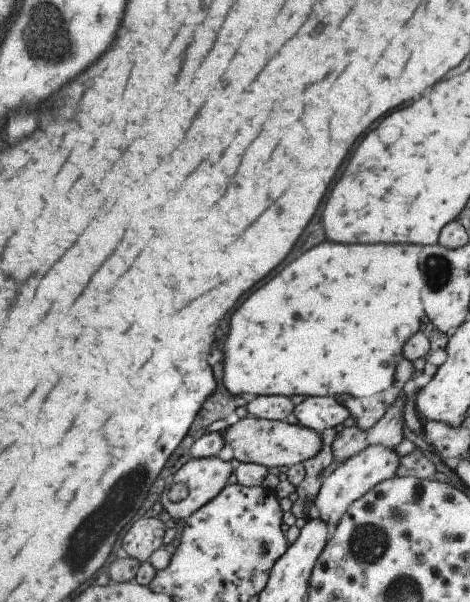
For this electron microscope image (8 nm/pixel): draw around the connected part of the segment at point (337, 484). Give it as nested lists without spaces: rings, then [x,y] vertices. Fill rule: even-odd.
[[[383,444],[367,446],[362,452],[347,458],[342,466],[336,468],[331,474],[328,472],[323,476],[321,487],[315,498],[315,515],[328,524],[336,524],[353,502],[372,490],[374,486],[395,477],[400,463],[401,456],[396,448]]]

